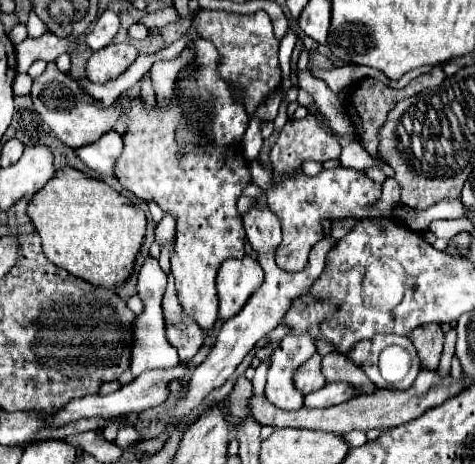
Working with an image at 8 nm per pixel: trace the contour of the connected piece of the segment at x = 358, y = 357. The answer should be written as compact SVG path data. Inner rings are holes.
M377 334L377 338L373 338L373 342L357 342L357 346L353 348L353 354L347 354L347 356L349 356L357 366L361 366L361 368L365 370L365 374L369 376L369 380L371 380L373 384L377 384L379 388L395 388L395 390L399 388L399 390L401 390L399 382L387 382L387 380L383 380L381 374L379 374L377 358L379 358L381 350L383 350L385 346L389 346L389 344L399 344L399 346L403 346L403 348L411 354L411 358L419 358L413 342L411 342L409 338L397 336L397 334Z

